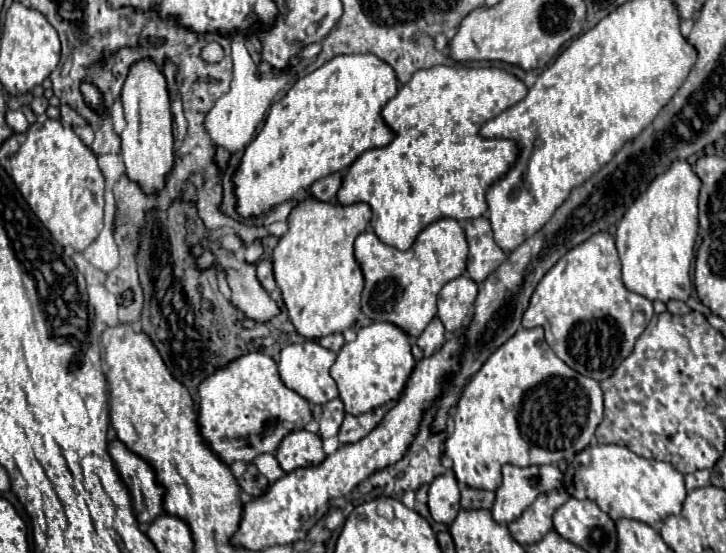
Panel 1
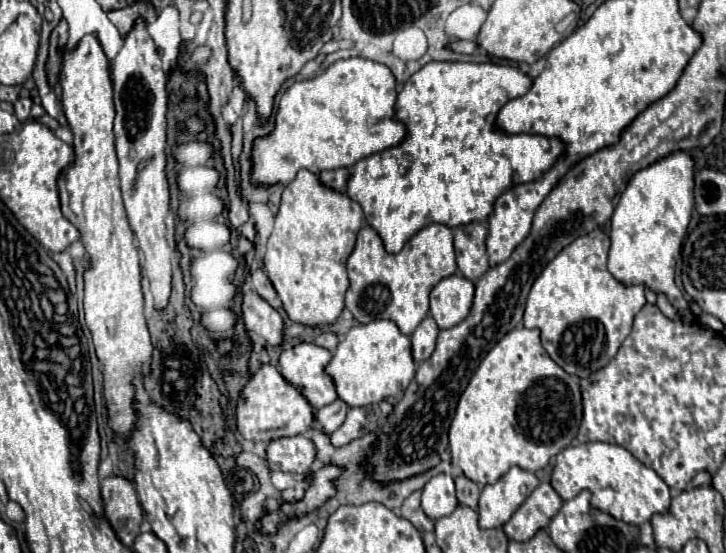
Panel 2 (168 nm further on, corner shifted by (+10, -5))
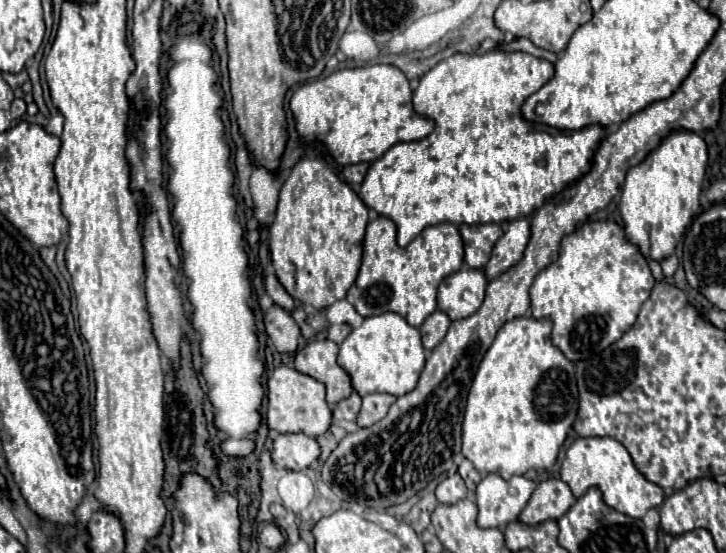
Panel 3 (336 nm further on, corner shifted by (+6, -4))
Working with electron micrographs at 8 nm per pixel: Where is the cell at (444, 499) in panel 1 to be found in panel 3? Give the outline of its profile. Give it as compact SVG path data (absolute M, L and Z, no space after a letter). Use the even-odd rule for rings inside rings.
M454 473L454 475L448 475L438 487L436 487L436 499L440 503L456 503L460 499L466 499L470 497L470 491L466 489L464 485L464 479Z

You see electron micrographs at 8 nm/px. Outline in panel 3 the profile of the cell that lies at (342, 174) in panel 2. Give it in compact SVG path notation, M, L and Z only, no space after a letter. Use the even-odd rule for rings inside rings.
M356 163L356 165L348 165L348 167L344 167L344 171L342 171L342 177L348 181L348 183L362 183L362 179L364 179L364 175L366 175L366 171L368 171L368 167L370 167L370 163Z

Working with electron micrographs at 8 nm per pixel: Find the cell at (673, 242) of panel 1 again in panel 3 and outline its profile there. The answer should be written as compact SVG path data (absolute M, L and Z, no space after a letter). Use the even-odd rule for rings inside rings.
M688 129L668 133L662 143L646 155L642 163L632 167L626 175L620 215L624 219L626 237L640 247L646 259L662 261L670 253L694 215L700 213L700 191L708 163L708 147L704 139Z

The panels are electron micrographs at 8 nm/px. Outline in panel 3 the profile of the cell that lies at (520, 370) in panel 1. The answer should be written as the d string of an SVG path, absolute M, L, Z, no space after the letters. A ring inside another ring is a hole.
M516 317L496 333L496 339L480 361L462 423L462 453L482 475L498 473L500 477L510 479L512 475L524 475L528 469L548 469L556 463L558 451L566 441L578 411L578 391L574 365L550 343L550 331L552 321L548 317Z

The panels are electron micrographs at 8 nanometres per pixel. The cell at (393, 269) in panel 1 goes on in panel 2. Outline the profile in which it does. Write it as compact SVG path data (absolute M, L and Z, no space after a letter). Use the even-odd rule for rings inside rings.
M430 224L412 236L402 252L388 254L380 236L364 226L358 232L356 246L348 256L350 288L346 292L346 308L352 316L368 324L372 320L392 320L402 334L410 336L428 316L428 294L442 280L456 272L456 256L452 246L452 230L444 224Z

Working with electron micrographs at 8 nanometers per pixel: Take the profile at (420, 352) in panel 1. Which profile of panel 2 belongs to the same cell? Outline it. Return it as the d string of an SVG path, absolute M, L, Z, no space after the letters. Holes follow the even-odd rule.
M426 316L420 326L412 332L410 342L412 342L412 356L414 362L424 362L426 358L430 358L430 354L436 348L436 338L438 338L438 326L434 322L434 318Z

